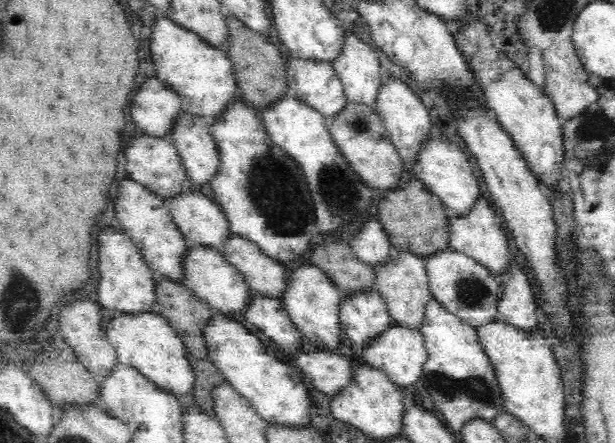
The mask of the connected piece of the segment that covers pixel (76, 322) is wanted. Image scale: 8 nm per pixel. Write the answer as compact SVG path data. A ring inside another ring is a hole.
M72 299L66 301L56 319L56 329L64 337L64 341L72 347L78 363L93 375L93 378L100 383L101 379L112 371L112 367L118 363L114 348L107 342L104 327L101 326L100 305L88 299Z

